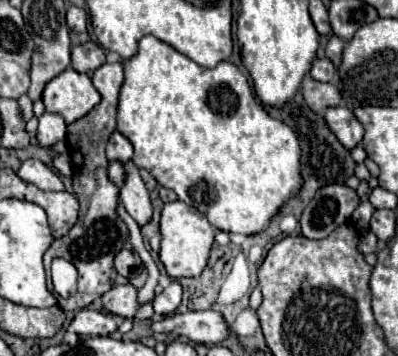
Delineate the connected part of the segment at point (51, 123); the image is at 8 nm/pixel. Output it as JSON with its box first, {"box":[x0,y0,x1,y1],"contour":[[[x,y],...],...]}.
{"box":[38,113,66,147],"contour":[[[42,113],[40,117],[40,125],[38,125],[38,141],[40,145],[44,147],[50,147],[54,145],[56,141],[64,139],[66,137],[66,123],[64,123],[64,117],[58,115],[58,113]]]}

